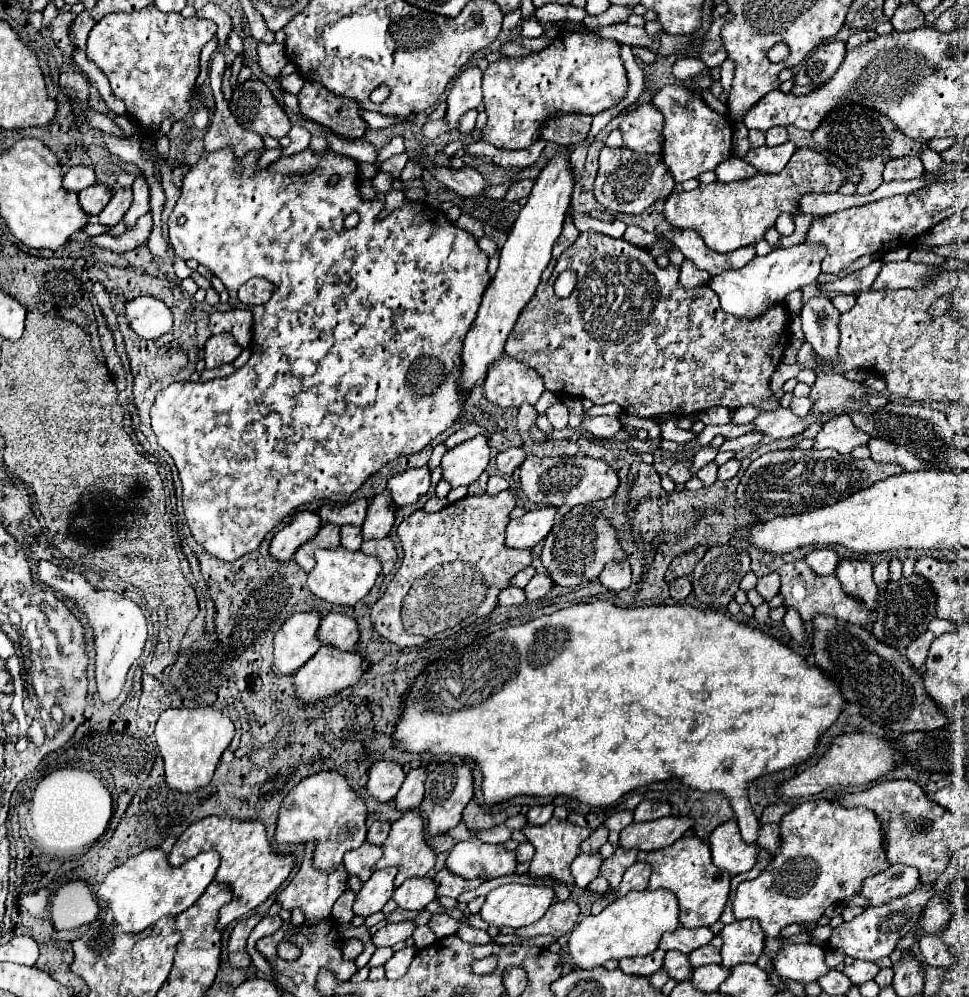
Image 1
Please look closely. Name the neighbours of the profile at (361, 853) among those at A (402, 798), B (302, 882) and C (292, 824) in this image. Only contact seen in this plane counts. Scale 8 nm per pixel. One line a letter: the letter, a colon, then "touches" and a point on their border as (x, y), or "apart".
A: apart
B: touches (346, 868)
C: touches (351, 849)

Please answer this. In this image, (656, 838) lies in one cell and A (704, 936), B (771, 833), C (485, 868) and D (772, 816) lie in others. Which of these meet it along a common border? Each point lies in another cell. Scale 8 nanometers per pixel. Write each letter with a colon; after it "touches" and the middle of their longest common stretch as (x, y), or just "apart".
A: apart
B: apart
C: apart
D: apart

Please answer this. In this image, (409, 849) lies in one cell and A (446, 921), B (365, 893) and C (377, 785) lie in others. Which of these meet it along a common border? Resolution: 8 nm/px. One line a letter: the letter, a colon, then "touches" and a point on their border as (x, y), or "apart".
A: apart
B: touches (387, 867)
C: apart

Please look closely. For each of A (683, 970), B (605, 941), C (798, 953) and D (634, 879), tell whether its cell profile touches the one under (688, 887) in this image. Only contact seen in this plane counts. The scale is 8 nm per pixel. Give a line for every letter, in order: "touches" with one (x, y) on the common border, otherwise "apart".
A: apart
B: touches (675, 896)
C: apart
D: touches (650, 871)

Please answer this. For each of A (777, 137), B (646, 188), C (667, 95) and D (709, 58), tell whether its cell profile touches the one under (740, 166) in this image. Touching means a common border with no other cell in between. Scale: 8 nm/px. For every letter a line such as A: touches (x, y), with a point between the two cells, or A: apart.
A: apart
B: apart
C: touches (722, 161)
D: apart

